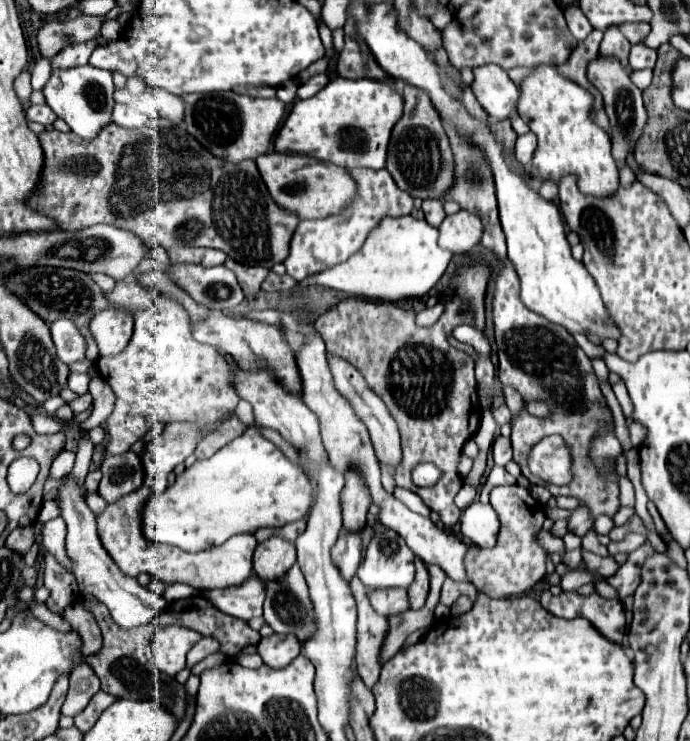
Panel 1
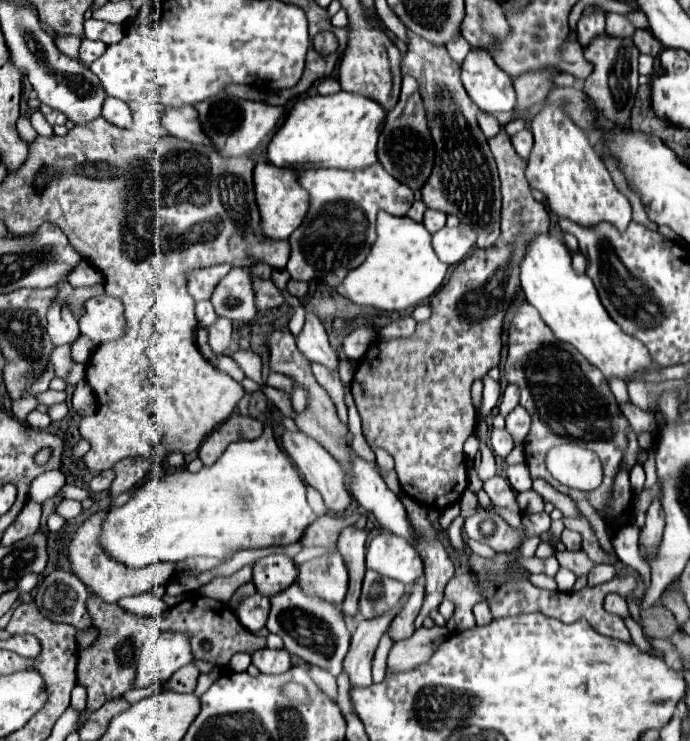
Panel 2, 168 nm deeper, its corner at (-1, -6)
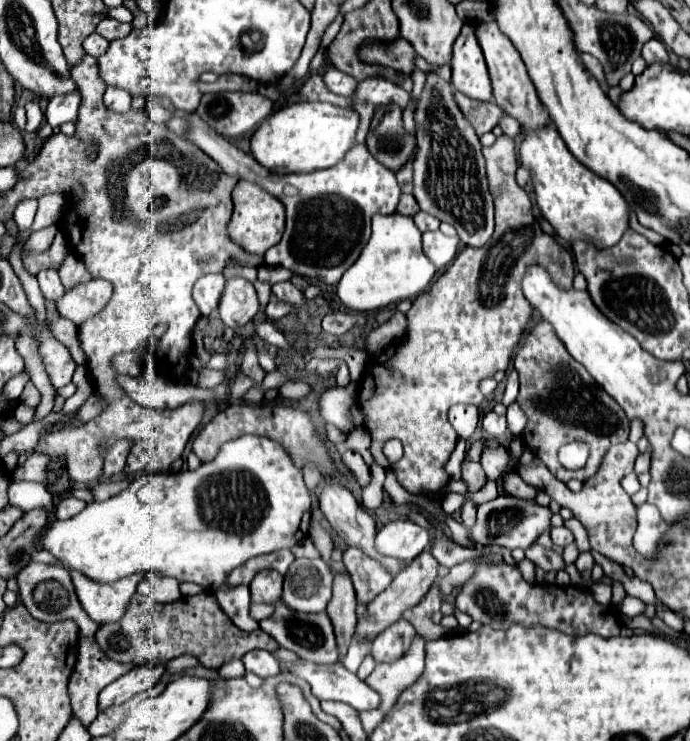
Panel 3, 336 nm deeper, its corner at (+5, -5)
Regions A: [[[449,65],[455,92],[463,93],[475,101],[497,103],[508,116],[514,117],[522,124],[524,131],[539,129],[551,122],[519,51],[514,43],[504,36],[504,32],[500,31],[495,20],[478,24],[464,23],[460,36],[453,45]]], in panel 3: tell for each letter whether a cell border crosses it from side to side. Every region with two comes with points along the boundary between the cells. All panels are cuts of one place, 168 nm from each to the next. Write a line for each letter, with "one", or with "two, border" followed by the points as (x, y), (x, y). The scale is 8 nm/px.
A: two, border (475, 24), (475, 38), (485, 60), (491, 81), (493, 100)

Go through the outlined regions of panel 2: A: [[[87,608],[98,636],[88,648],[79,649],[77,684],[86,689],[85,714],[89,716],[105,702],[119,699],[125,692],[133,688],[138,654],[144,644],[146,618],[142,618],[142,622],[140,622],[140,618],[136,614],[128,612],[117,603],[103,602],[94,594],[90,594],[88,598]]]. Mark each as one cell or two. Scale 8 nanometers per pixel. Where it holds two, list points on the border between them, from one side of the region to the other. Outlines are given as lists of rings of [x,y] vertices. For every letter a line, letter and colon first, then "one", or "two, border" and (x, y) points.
A: one

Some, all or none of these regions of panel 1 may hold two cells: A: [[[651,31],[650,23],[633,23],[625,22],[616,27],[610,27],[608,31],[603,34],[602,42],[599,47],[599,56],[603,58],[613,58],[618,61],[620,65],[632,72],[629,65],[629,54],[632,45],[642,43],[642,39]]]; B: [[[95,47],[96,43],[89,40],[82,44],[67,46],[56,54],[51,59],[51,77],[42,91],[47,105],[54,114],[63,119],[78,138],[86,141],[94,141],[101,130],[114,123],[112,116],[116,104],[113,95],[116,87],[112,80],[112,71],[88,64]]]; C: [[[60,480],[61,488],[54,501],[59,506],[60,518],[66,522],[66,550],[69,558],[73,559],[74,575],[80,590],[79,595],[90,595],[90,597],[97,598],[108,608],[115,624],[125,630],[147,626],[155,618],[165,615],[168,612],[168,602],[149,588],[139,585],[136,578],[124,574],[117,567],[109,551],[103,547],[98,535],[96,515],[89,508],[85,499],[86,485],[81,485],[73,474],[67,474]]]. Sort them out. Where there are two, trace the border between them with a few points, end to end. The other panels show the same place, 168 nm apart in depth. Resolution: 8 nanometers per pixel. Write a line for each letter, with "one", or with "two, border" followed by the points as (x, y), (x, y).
A: two, border (615, 28), (623, 36), (631, 45)
B: two, border (87, 64), (69, 69), (52, 69)
C: one

